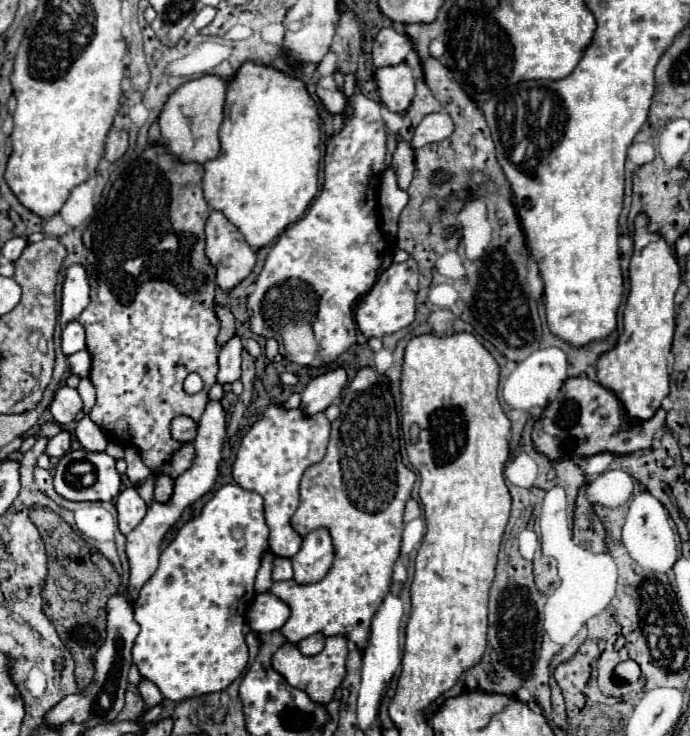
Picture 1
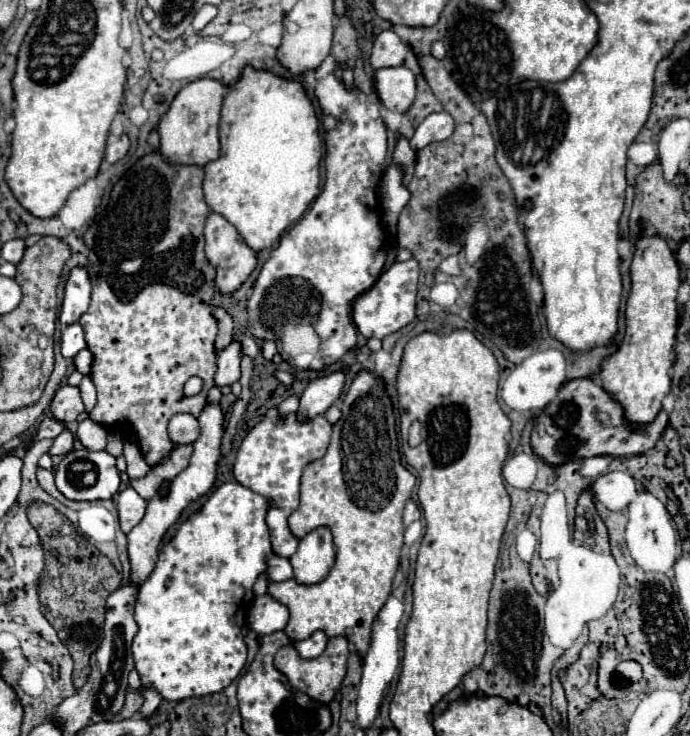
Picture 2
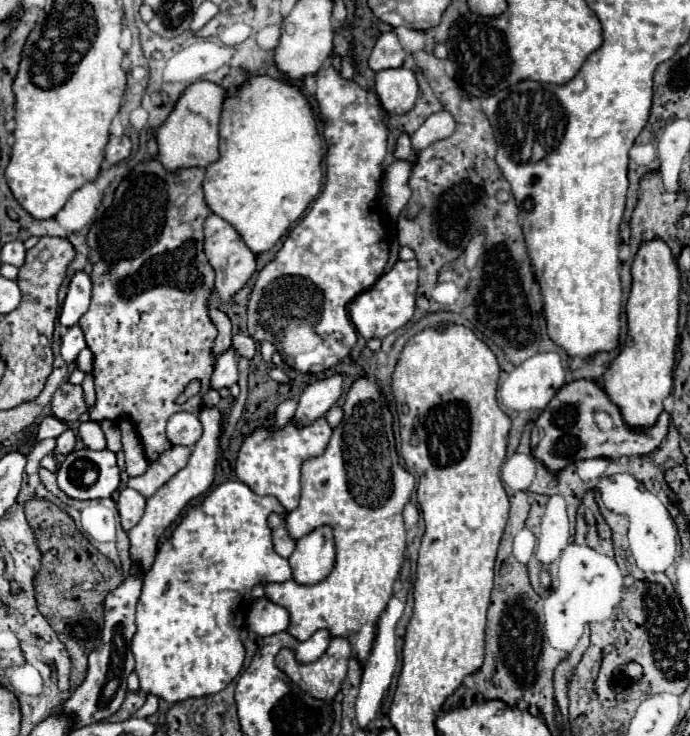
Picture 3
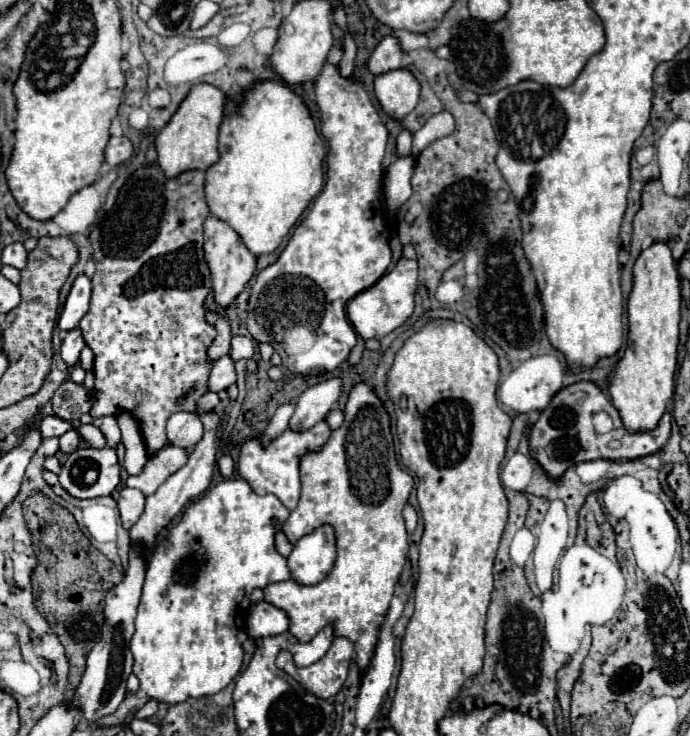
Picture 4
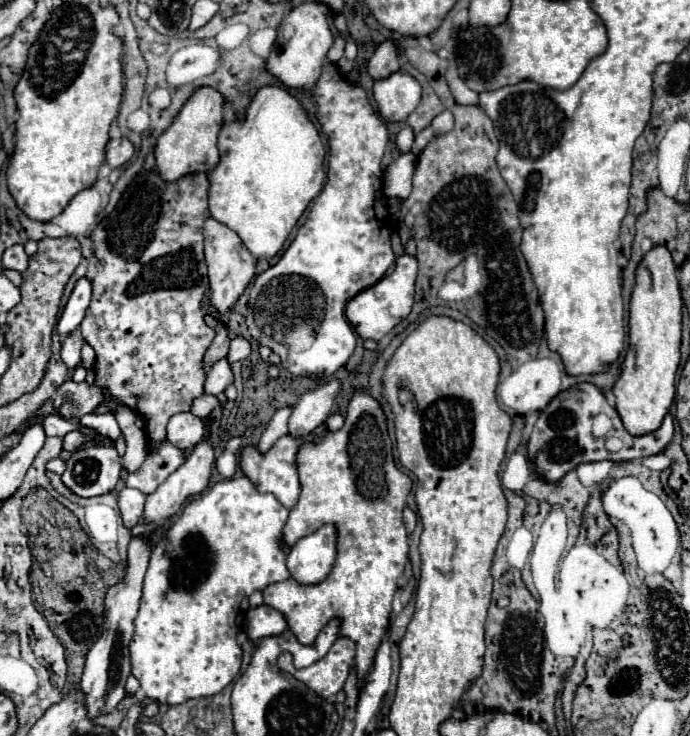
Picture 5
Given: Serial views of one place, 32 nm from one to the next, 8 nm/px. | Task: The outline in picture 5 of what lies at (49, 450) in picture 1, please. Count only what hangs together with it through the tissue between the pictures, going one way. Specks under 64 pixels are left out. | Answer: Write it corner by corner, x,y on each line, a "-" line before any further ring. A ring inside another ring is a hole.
74,430
74,432
68,432
68,434
64,436
64,444
62,444
62,448
68,450
68,452
74,452
74,450
76,450
80,444
84,444
84,442
88,442
88,438
86,438
82,432

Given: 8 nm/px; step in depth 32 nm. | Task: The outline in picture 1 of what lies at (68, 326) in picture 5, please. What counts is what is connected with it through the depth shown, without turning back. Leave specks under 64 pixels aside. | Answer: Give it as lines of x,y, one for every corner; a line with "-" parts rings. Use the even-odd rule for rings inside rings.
72,264
66,268
66,278
62,284
62,302
60,302
60,322
66,324
70,320
76,320
80,312
88,306
88,278
86,270
80,264

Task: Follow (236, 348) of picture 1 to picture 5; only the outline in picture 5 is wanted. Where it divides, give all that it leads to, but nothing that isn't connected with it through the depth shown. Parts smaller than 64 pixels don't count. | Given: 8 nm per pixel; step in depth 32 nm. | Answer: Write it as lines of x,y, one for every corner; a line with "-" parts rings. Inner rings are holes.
228,358
218,360
210,370
208,370
208,378
204,384
206,394
220,394
226,390
226,386
230,386
234,382
234,374
232,374
232,364

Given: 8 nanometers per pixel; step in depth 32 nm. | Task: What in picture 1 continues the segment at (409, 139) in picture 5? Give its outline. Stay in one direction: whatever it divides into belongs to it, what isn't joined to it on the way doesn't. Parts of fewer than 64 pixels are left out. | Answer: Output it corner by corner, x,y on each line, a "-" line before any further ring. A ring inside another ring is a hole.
402,140
398,144
398,148
394,152
392,168
394,168
394,172
398,172
398,186
402,190
406,190
412,180
412,172
414,172
414,150
410,148
408,142

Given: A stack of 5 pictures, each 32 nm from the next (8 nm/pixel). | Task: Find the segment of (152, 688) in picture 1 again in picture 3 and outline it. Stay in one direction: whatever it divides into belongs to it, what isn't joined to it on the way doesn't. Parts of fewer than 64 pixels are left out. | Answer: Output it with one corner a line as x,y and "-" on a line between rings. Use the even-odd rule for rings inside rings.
148,694
148,696
146,696
144,706
142,706
134,716
138,716
138,718
148,718
148,716
152,716
152,714
158,710
158,702
160,702
160,698
158,698
158,696

